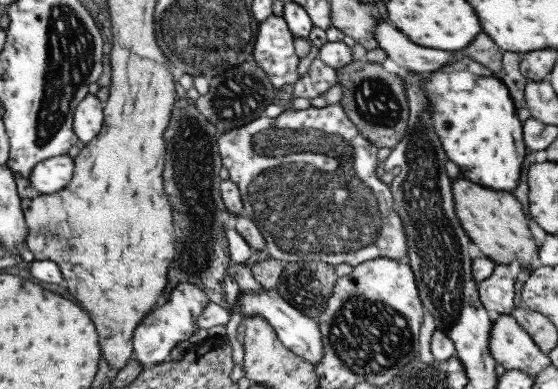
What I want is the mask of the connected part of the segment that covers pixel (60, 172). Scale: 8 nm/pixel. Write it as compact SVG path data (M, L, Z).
M67 155L51 157L37 162L28 179L32 194L51 194L64 188L73 175L73 159Z

